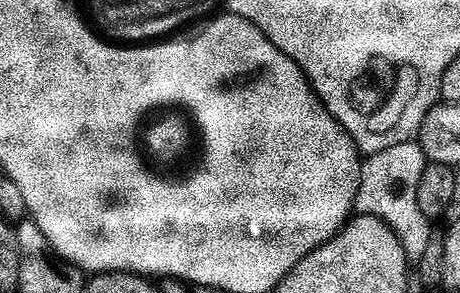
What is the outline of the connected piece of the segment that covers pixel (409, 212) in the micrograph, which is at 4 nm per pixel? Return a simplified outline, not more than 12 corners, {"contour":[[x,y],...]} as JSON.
{"contour":[[391,144],[361,164],[356,213],[395,232],[419,262],[435,232],[415,188],[425,153]]}

